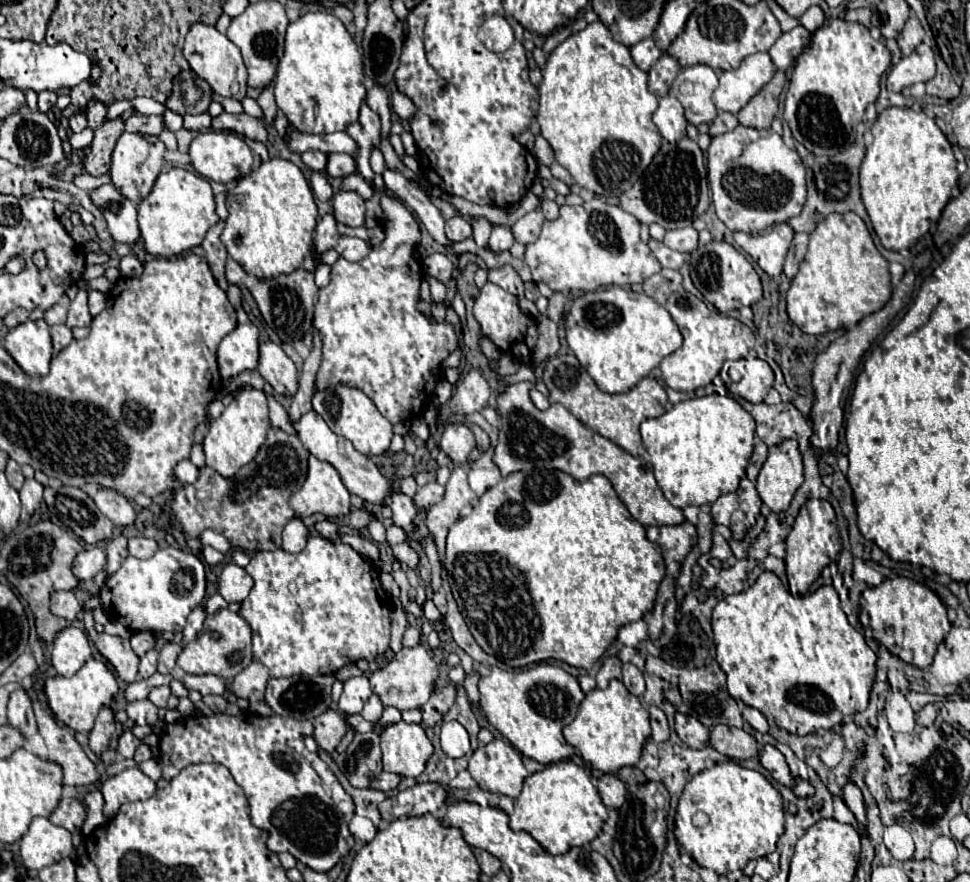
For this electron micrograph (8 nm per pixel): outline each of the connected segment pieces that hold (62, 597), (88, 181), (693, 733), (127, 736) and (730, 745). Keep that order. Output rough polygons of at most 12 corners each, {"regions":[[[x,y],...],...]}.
{"regions":[[[73,590],[51,598],[51,612],[73,622],[83,606]],[[87,172],[75,176],[75,182],[83,190],[93,190],[109,182],[107,174],[95,178]],[[675,714],[675,730],[689,748],[705,748],[709,730],[697,718]],[[123,732],[117,750],[133,758],[141,740],[131,732]],[[715,726],[711,744],[733,760],[759,758],[755,736],[741,728]]]}

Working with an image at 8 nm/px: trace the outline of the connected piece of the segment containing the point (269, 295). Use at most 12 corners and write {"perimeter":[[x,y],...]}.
{"perimeter":[[227,260],[229,284],[245,284],[281,340],[309,332],[317,286],[297,268],[271,280]]}

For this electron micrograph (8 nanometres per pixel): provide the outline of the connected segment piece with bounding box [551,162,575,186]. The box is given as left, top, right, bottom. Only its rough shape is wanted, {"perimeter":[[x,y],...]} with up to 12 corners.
{"perimeter":[[557,162],[551,164],[551,174],[573,186],[573,176]]}

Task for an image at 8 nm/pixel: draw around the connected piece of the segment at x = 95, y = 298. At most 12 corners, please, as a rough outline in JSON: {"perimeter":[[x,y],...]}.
{"perimeter":[[101,292],[89,294],[89,310],[97,316],[105,308]]}

